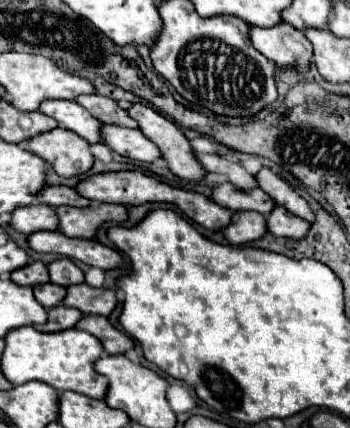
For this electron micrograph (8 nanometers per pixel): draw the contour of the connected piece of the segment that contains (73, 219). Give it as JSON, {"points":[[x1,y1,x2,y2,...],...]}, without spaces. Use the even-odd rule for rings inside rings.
{"points":[[97,203,93,207,77,209,77,207,57,207,55,209,61,223,61,233,67,237,79,237,79,239,95,239,97,229,111,221,111,223,123,223,127,221,127,209,123,205,107,205]]}

